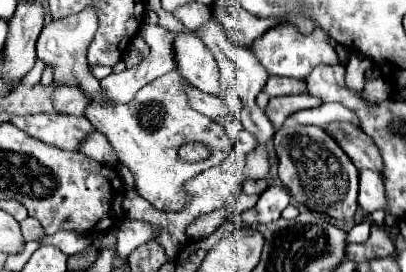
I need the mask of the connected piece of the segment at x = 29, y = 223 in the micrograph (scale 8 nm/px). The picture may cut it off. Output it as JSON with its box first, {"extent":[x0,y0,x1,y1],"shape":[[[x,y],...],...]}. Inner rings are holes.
{"extent":[20,217,43,241],"shape":[[[27,217],[20,223],[21,232],[25,241],[36,239],[36,235],[42,235],[43,229],[36,219]]]}

